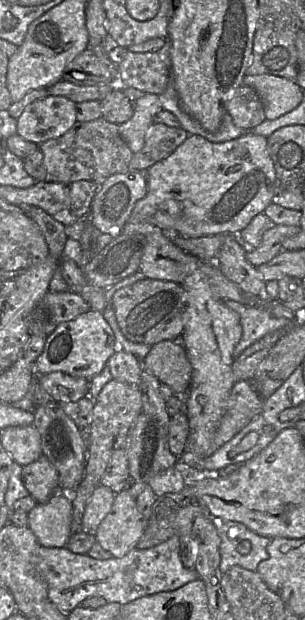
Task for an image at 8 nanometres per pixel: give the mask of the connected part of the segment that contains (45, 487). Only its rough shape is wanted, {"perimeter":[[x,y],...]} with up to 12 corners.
{"perimeter":[[43,455],[22,467],[37,503],[59,490],[58,473]]}

